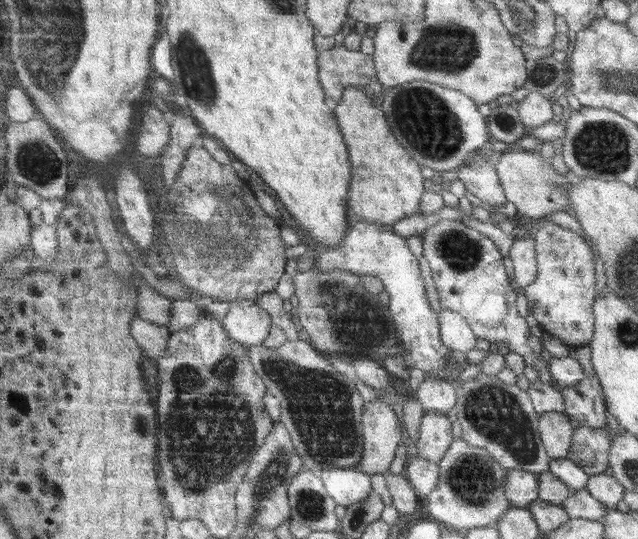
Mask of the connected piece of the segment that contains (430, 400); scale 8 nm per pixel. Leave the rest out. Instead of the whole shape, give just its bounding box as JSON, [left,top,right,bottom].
[414,376,458,414]

